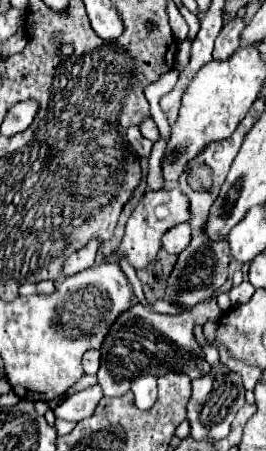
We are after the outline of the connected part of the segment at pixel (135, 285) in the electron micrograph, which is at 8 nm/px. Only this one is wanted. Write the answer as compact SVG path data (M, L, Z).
M121 258L121 260L118 262L118 265L127 276L128 281L132 287L133 293L137 298L138 302L143 305L150 306L148 305L148 301L145 299L143 289L140 286L140 281L136 275L135 269L127 262L125 258Z

